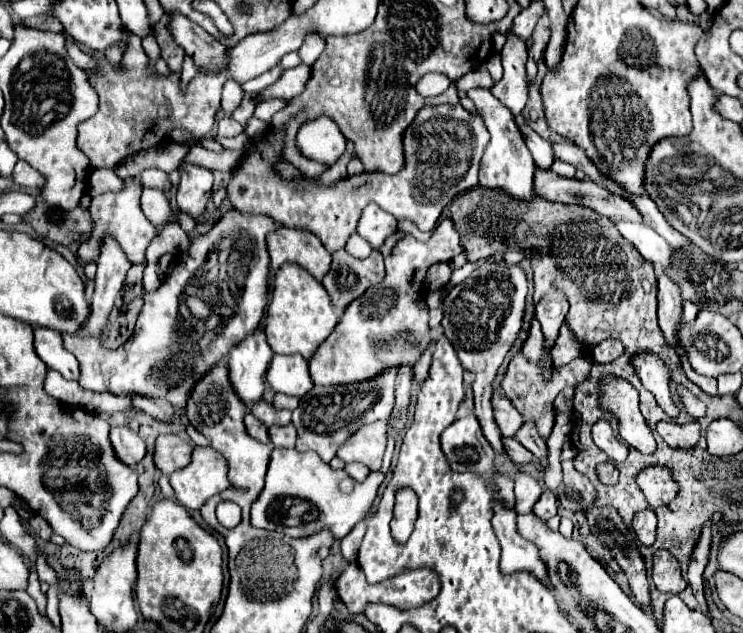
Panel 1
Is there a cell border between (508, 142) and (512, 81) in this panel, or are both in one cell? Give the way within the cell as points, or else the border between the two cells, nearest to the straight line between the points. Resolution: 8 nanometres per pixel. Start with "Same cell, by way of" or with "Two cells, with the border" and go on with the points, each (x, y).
Two cells, with the border (490, 93), (500, 103), (503, 103), (503, 106), (506, 106), (512, 112), (512, 115), (515, 116)

